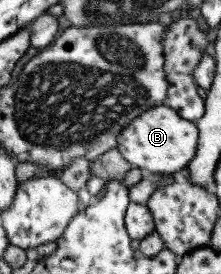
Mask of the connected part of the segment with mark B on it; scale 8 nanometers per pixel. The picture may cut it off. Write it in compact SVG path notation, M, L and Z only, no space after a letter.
M162 104L143 112L137 120L131 120L131 122L121 130L121 134L117 136L116 149L121 153L123 159L131 164L130 168L141 169L144 173L169 175L181 170L181 168L186 168L189 164L189 161L193 158L196 151L197 134L195 122L184 120L184 118L177 115L177 112L174 112L171 108Z

